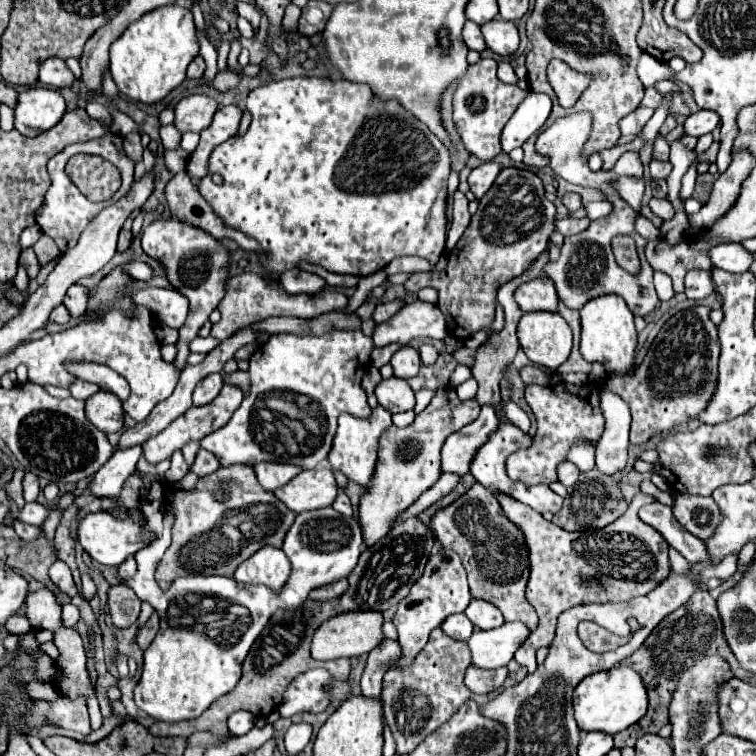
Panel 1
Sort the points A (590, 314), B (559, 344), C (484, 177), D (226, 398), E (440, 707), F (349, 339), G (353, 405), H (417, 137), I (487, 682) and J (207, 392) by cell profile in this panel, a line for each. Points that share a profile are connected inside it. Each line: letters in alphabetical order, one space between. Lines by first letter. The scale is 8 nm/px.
A
B
C
D
E
F G
H
I
J

